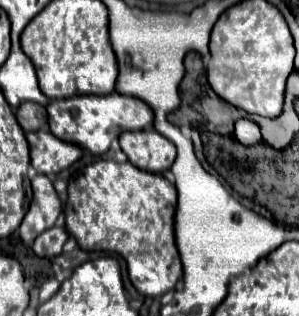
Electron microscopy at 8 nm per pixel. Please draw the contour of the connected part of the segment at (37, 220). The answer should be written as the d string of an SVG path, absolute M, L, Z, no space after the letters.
M36 175L32 179L32 193L34 197L30 209L20 225L20 237L26 245L32 245L32 241L42 231L54 227L58 215L62 213L62 203L58 199L58 193L46 175Z

